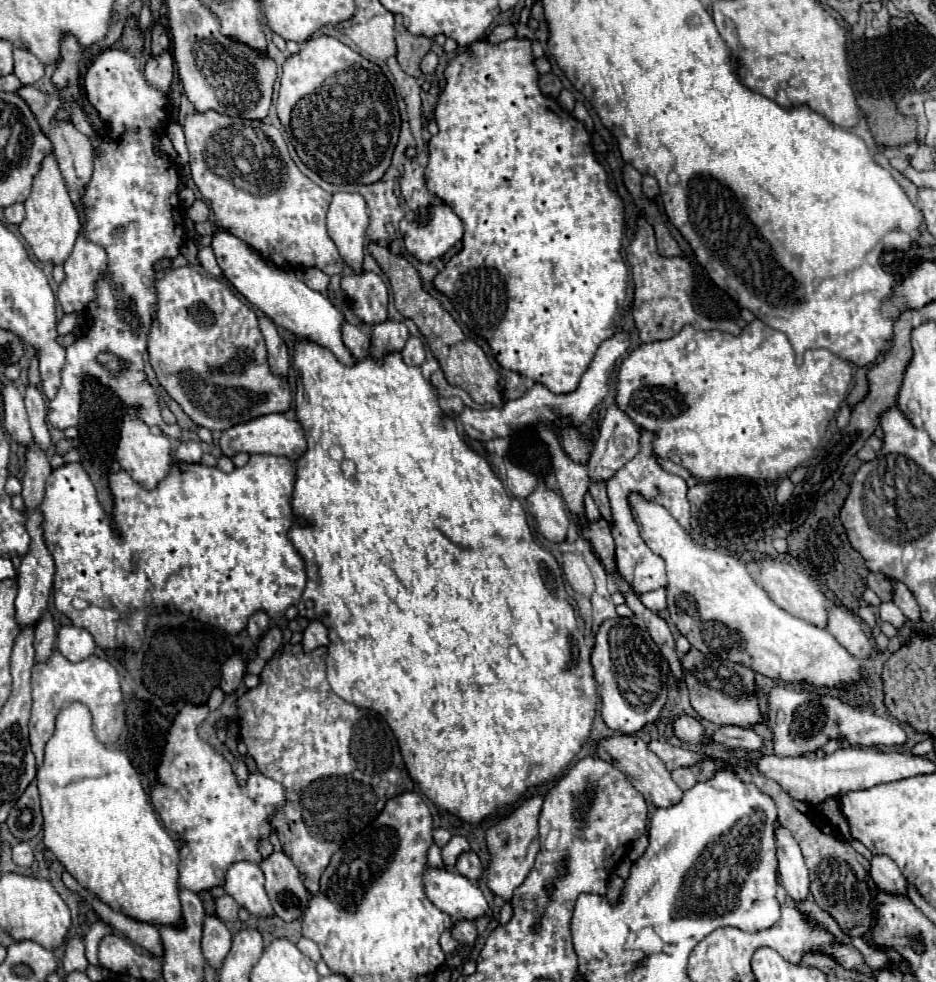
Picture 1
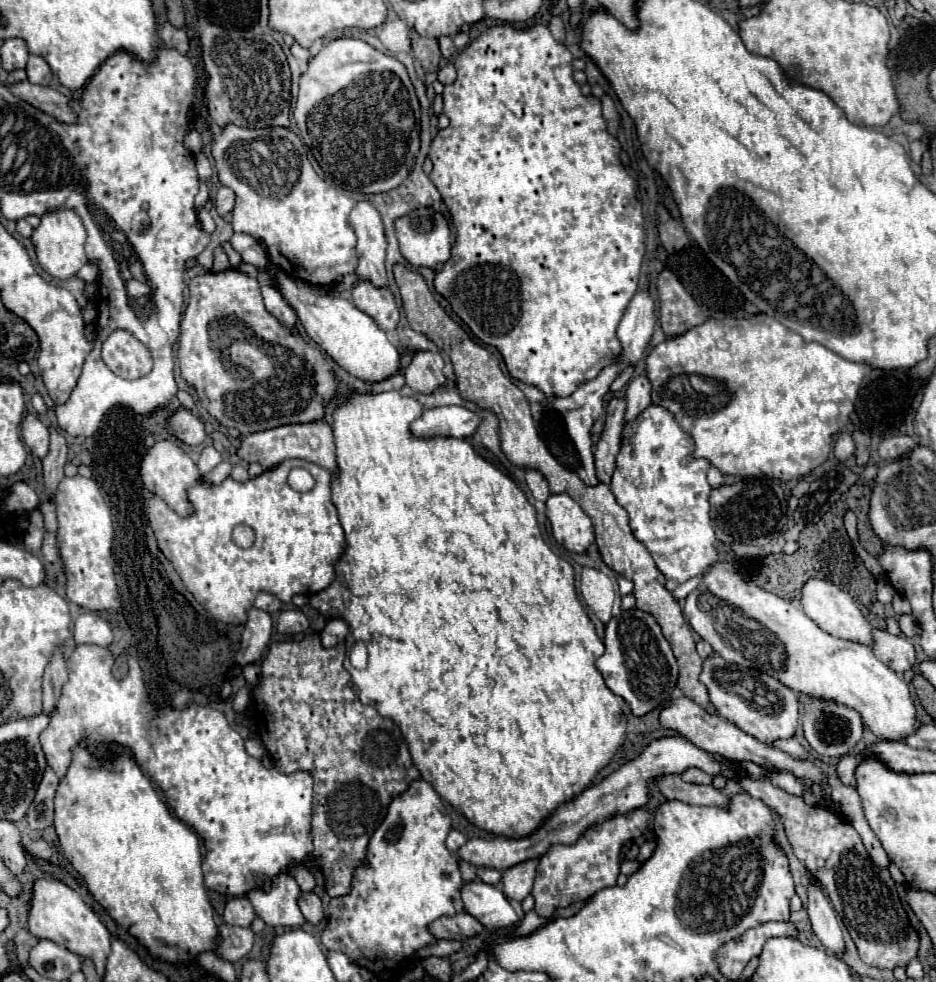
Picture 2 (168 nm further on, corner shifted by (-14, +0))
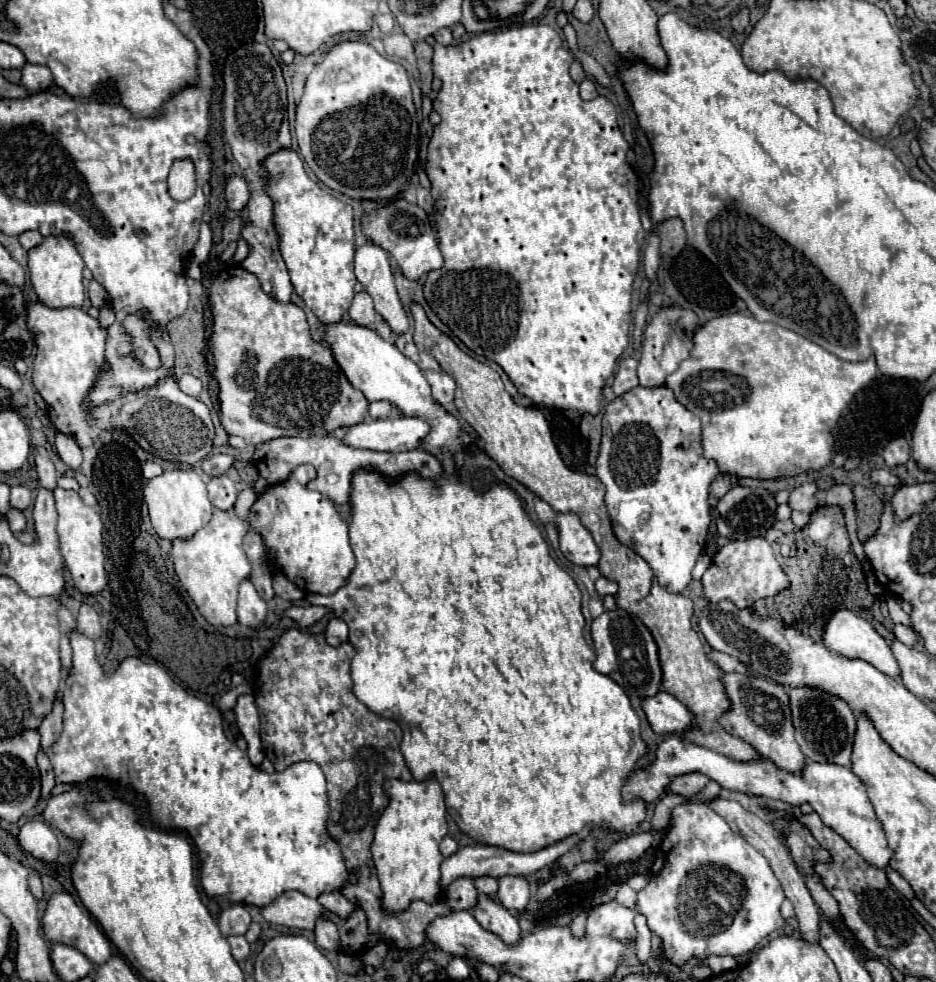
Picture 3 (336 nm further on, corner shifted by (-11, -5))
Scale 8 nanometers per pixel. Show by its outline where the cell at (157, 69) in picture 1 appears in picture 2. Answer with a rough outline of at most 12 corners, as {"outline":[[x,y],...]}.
{"outline":[[165,22],[159,28],[163,46],[189,50],[185,28]]}

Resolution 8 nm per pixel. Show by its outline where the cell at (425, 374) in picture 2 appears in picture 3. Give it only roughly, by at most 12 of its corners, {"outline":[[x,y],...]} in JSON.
{"outline":[[424,371],[432,399],[446,405],[454,399],[456,383],[444,371]]}

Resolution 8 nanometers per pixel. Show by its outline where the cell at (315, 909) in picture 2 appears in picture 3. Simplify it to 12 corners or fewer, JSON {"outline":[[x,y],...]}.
{"outline":[[320,917],[316,921],[316,943],[328,951],[340,947],[334,921]]}

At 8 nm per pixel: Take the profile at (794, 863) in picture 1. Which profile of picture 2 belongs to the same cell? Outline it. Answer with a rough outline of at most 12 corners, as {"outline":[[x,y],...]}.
{"outline":[[809,886],[807,912],[827,950],[845,952],[835,908],[817,886]]}

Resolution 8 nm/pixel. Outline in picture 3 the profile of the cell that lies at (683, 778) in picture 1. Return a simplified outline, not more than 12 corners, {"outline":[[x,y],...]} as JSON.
{"outline":[[702,773],[676,777],[668,789],[694,797],[710,779]]}

